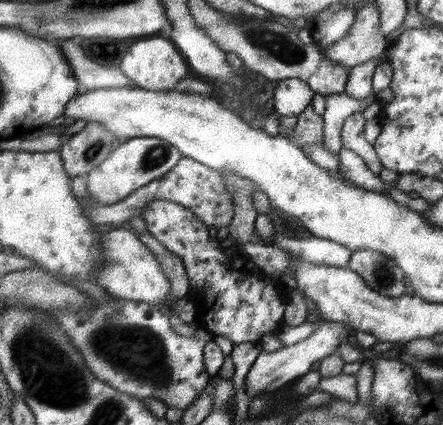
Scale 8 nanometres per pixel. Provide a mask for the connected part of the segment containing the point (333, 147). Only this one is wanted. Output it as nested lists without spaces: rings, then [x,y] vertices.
[[[329,95],[323,119],[323,142],[333,152],[338,154],[342,148],[341,132],[345,120],[353,113],[363,112],[366,107],[376,103],[376,96],[365,100],[353,100],[349,96]]]

